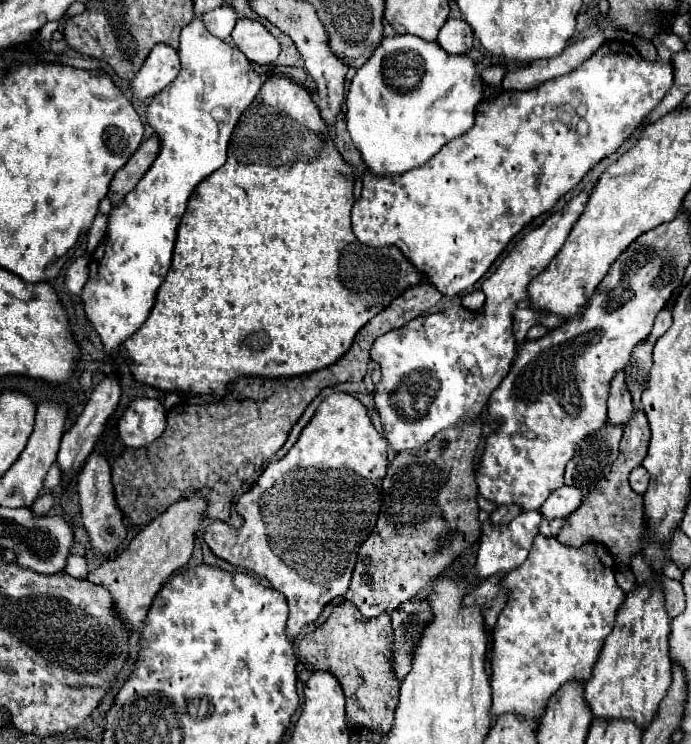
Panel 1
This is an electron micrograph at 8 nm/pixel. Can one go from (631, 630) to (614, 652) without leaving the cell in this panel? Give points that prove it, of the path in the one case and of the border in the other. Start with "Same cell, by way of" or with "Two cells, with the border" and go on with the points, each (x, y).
Same cell, by way of (623, 641)

